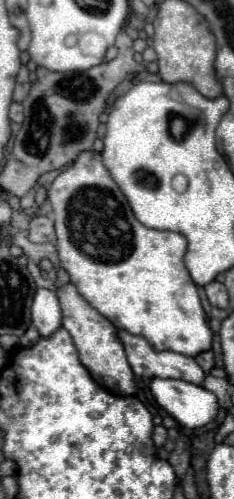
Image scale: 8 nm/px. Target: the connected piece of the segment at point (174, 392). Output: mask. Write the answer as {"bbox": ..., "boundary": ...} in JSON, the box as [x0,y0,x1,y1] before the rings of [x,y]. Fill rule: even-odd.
{"bbox":[150,378,218,428],"boundary":[[[152,378],[150,392],[156,402],[184,428],[200,428],[218,414],[216,396],[192,382],[176,378]]]}

